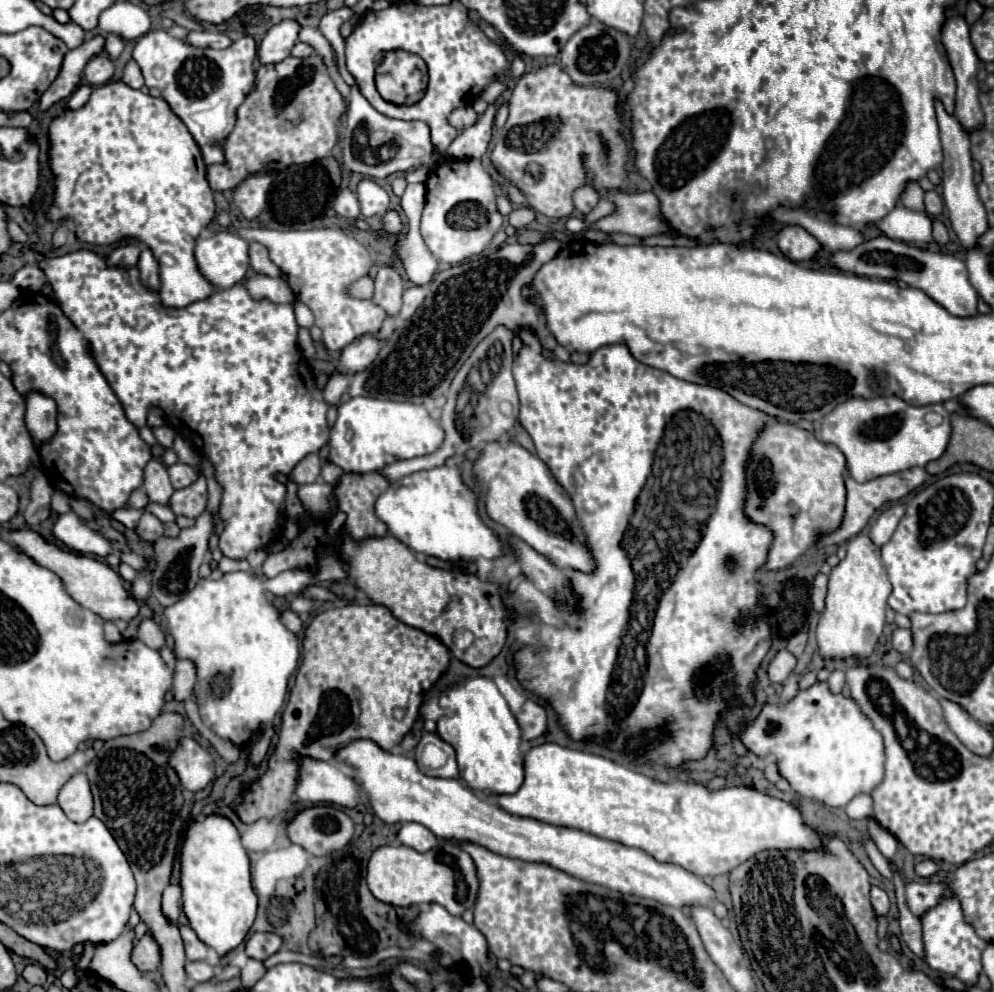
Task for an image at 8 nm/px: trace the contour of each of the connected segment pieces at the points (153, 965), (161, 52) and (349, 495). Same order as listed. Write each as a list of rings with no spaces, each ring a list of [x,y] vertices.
[[[145,934],[131,952],[131,962],[141,970],[141,972],[149,972],[149,970],[157,970],[159,968],[159,946],[157,942]]]
[[[153,30],[139,38],[133,60],[141,66],[147,88],[157,88],[185,122],[199,146],[225,140],[235,126],[235,112],[255,86],[253,62],[257,42],[251,36],[235,40],[229,48],[193,48],[165,30]]]
[[[343,474],[337,484],[337,510],[347,512],[345,530],[355,538],[385,536],[387,526],[375,516],[375,498],[389,486],[389,482],[371,474]]]

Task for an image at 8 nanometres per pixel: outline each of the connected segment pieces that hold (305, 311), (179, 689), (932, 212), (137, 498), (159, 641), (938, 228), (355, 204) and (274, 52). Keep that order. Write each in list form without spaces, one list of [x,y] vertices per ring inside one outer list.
[[[295,302],[293,308],[295,308],[297,324],[303,326],[303,328],[311,328],[313,326],[313,314],[311,314],[311,310],[303,302]]]
[[[177,660],[175,674],[173,674],[173,698],[183,702],[193,694],[195,684],[195,664],[189,660]]]
[[[935,190],[925,192],[925,212],[929,216],[939,216],[943,212],[943,200]]]
[[[139,488],[139,490],[135,490],[133,494],[131,494],[131,498],[129,498],[129,502],[127,502],[127,506],[129,508],[135,508],[135,510],[141,510],[141,508],[145,508],[147,506],[147,494],[145,494],[145,490],[143,488]]]
[[[143,618],[143,620],[139,622],[139,626],[137,626],[137,638],[139,638],[143,644],[155,648],[155,650],[159,650],[159,648],[165,644],[165,636],[163,636],[161,628],[159,628],[157,622],[153,622],[151,618]]]
[[[933,222],[933,240],[935,240],[939,246],[945,246],[945,244],[949,242],[947,228],[945,228],[941,222]]]
[[[349,188],[337,192],[335,202],[333,202],[333,210],[335,210],[339,216],[351,218],[351,220],[359,218],[359,214],[361,214],[361,210],[359,210],[359,200],[357,200],[357,196],[355,196]]]
[[[283,20],[275,24],[259,44],[259,62],[275,64],[285,60],[297,42],[299,30],[301,30],[301,24],[297,20]]]

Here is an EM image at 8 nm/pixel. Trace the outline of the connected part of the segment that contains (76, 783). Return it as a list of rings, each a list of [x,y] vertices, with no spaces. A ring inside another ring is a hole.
[[[83,772],[73,774],[59,790],[59,806],[73,822],[85,822],[93,816],[93,798],[87,776]]]

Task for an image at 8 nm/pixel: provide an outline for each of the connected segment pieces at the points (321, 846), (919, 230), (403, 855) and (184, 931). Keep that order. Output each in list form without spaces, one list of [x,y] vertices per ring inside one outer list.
[[[333,804],[305,808],[287,824],[289,840],[303,846],[313,856],[341,850],[353,838],[353,832],[353,820]]]
[[[897,204],[891,214],[877,222],[877,226],[893,240],[911,244],[923,244],[931,240],[931,218],[925,212],[913,212],[901,204]]]
[[[439,840],[439,844],[427,852],[417,852],[409,846],[381,846],[371,854],[367,864],[367,884],[381,902],[393,906],[437,902],[455,916],[475,906],[479,890],[475,862],[455,840]]]
[[[181,924],[179,930],[181,930],[183,944],[185,944],[185,956],[187,956],[187,960],[205,960],[207,946],[197,938],[197,934],[191,930],[191,926]]]

